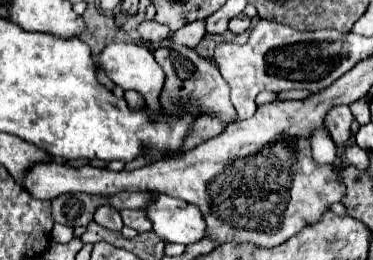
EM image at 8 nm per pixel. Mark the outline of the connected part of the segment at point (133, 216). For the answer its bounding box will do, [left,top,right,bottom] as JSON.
[120,210,152,232]

